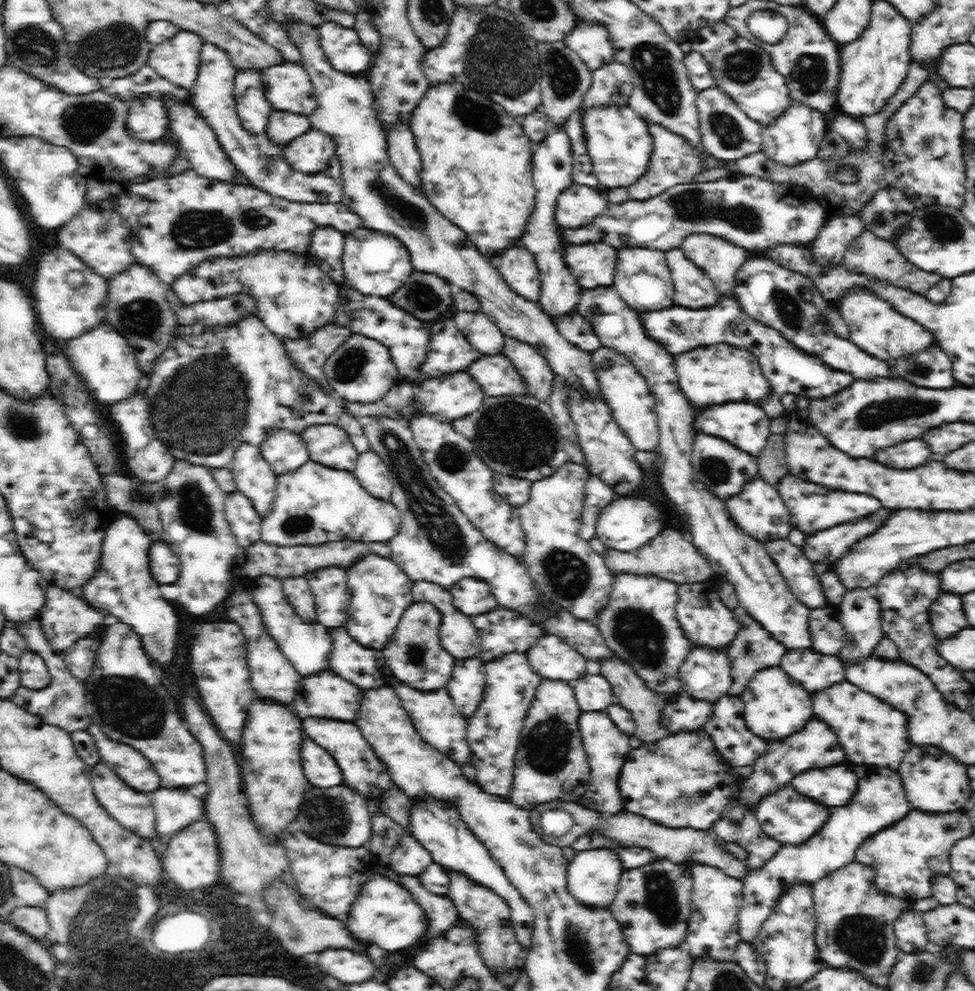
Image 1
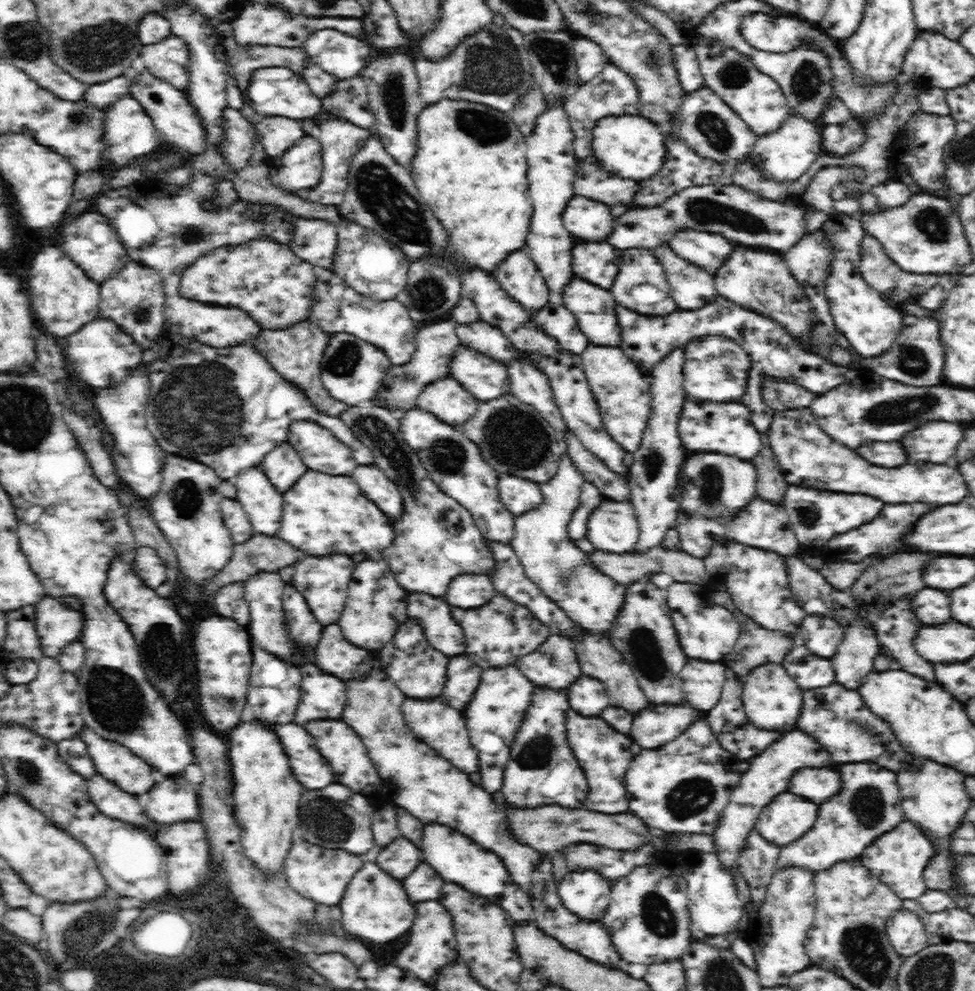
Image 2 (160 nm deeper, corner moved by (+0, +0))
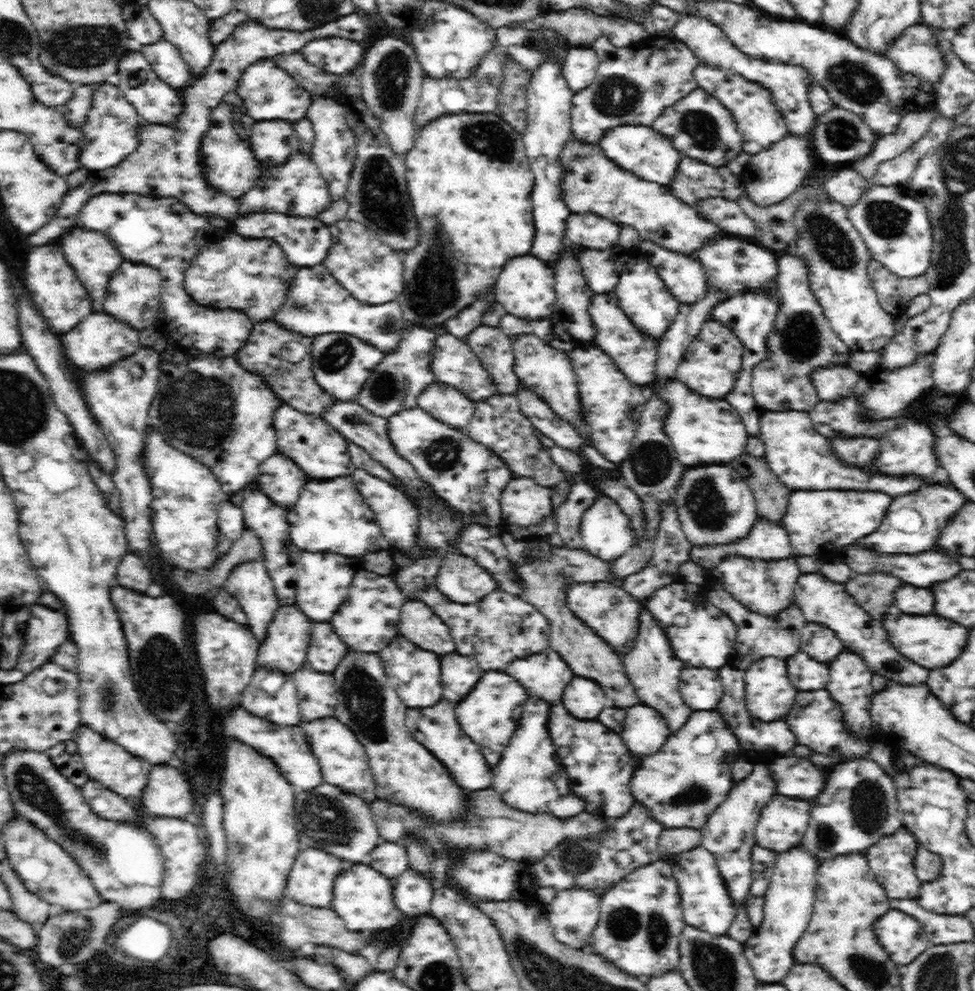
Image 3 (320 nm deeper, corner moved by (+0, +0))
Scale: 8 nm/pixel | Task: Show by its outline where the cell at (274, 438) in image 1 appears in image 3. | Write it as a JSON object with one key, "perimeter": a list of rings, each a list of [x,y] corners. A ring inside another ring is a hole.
{"perimeter":[[[276,452],[261,462],[258,483],[270,499],[284,508],[290,508],[307,479],[300,465],[289,456]]]}

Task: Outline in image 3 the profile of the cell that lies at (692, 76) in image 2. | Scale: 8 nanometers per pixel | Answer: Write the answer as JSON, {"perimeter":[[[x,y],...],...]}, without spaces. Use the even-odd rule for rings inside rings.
{"perimeter":[[[674,34],[663,37],[649,36],[637,45],[628,47],[614,46],[606,36],[600,36],[590,46],[597,52],[601,64],[590,86],[573,91],[571,98],[571,129],[573,138],[579,143],[597,144],[606,130],[619,125],[652,125],[666,107],[676,104],[689,92],[698,89],[694,70],[701,61],[695,52]]]}

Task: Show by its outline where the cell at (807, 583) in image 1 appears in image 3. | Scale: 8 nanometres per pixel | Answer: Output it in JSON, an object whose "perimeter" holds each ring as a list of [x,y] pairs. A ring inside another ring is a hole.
{"perimeter":[[[802,573],[797,578],[794,589],[795,604],[802,611],[806,622],[817,622],[826,625],[836,631],[836,634],[844,646],[854,649],[866,660],[870,671],[884,675],[887,680],[895,680],[898,683],[914,684],[924,682],[928,671],[924,666],[906,660],[898,649],[892,646],[888,632],[882,627],[882,621],[870,616],[856,599],[845,589],[845,585],[828,580],[818,573]]]}

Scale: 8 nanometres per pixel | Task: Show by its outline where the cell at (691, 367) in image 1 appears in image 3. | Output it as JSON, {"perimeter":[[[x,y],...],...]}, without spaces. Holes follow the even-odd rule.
{"perimeter":[[[708,320],[686,350],[684,360],[678,366],[677,380],[694,392],[698,392],[698,395],[702,394],[712,399],[725,398],[726,394],[730,395],[734,390],[737,374],[744,362],[744,352],[742,343],[730,329]]]}

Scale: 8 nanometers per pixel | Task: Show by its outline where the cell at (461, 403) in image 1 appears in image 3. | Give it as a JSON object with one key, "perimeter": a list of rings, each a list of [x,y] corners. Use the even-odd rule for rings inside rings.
{"perimeter":[[[436,380],[422,392],[422,396],[418,396],[418,407],[436,420],[461,430],[474,417],[476,406],[476,402],[469,400],[460,390]]]}

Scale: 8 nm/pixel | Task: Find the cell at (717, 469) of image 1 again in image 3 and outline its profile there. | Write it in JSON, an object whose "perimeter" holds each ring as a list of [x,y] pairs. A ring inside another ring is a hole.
{"perimeter":[[[729,463],[687,468],[676,494],[674,509],[690,545],[727,543],[744,538],[757,518],[756,497],[748,481]]]}

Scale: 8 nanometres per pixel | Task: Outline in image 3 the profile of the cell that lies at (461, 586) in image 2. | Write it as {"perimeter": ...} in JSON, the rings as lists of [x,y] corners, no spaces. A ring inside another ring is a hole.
{"perimeter":[[[457,553],[446,556],[438,576],[438,590],[458,604],[476,604],[498,588],[497,582],[475,560]]]}

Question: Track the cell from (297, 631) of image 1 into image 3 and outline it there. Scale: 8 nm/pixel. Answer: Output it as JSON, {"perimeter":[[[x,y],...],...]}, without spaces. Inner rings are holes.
{"perimeter":[[[254,561],[234,568],[226,580],[224,589],[232,592],[239,600],[242,610],[248,617],[247,626],[256,636],[258,644],[264,644],[270,622],[281,605],[265,563]]]}

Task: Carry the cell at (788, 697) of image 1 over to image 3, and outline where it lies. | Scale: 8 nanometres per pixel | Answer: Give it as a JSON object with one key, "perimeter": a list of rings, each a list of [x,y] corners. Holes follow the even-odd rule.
{"perimeter":[[[766,656],[748,666],[744,680],[746,704],[752,718],[774,722],[788,716],[798,690],[788,680],[784,660]]]}

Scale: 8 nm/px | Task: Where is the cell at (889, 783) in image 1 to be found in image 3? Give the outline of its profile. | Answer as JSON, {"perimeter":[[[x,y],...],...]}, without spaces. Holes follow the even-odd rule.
{"perimeter":[[[852,760],[838,764],[826,784],[826,792],[813,804],[806,832],[797,844],[819,863],[836,856],[864,854],[883,836],[904,828],[894,779],[874,760]]]}

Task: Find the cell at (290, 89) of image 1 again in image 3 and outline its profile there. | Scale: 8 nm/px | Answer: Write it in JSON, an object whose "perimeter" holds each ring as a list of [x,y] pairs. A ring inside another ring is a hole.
{"perimeter":[[[270,59],[260,60],[246,68],[235,92],[245,102],[240,109],[258,121],[284,119],[294,122],[303,119],[318,97],[302,88],[288,72],[278,68]]]}

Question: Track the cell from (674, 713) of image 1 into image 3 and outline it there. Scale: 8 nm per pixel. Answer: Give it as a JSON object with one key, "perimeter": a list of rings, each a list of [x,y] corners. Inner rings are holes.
{"perimeter":[[[640,704],[628,708],[620,734],[632,755],[643,757],[659,752],[672,737],[672,730],[662,713]]]}

